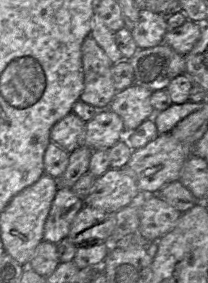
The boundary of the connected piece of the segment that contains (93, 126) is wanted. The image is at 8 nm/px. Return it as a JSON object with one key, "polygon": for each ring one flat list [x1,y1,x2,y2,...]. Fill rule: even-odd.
{"polygon":[[106,108,98,110,86,123,83,145,92,150,108,150,124,137,125,127,121,117,110,108]]}

